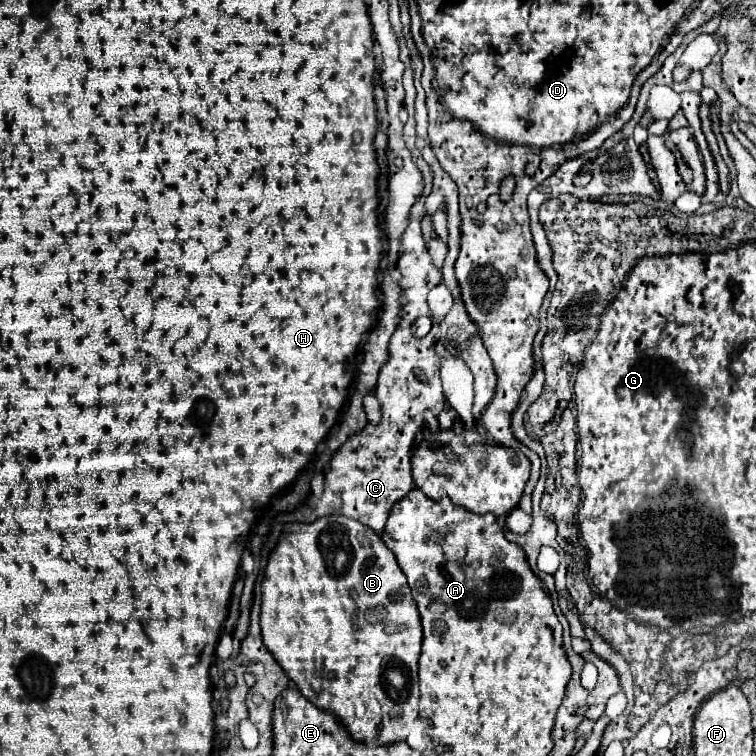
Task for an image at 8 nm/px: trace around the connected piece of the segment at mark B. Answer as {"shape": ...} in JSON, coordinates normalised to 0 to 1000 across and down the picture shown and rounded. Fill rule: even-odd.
{"shape":[[[438,680],[433,685],[419,685],[411,693],[374,693],[374,706],[366,714],[366,722],[361,725],[356,735],[356,746],[351,754],[351,765],[345,770],[348,778],[348,796],[345,796],[345,839],[353,860],[361,865],[361,870],[369,876],[369,881],[380,889],[385,902],[396,910],[396,915],[409,926],[417,929],[419,937],[438,939],[448,952],[459,960],[467,976],[478,981],[501,981],[501,984],[517,984],[536,979],[541,971],[541,963],[546,952],[552,950],[552,929],[554,929],[554,899],[552,899],[552,870],[557,862],[557,817],[554,807],[549,802],[549,794],[544,791],[544,780],[538,772],[536,759],[528,754],[528,746],[522,743],[522,735],[517,728],[507,720],[504,709],[496,706],[496,701],[485,701],[478,690],[470,690],[467,685],[459,685],[454,680]]]}

